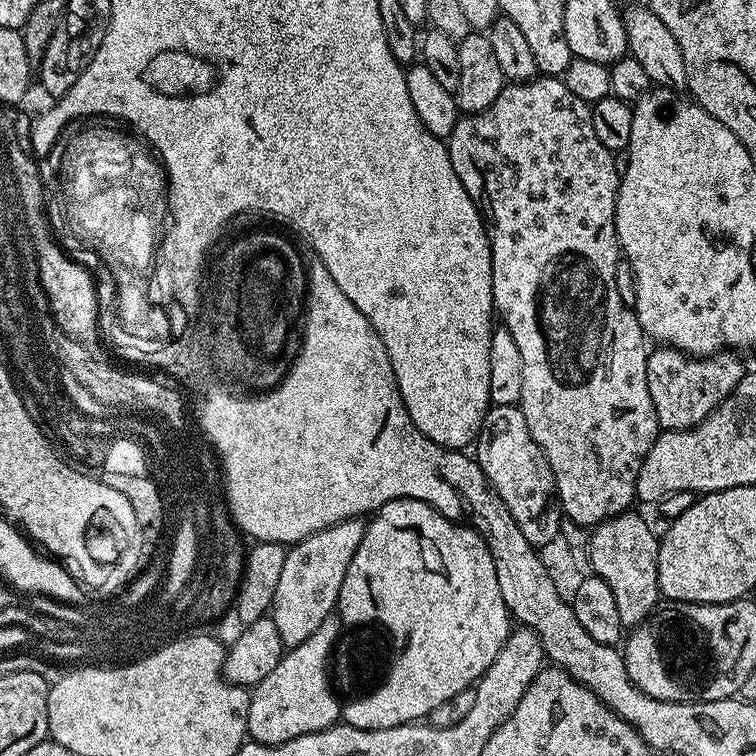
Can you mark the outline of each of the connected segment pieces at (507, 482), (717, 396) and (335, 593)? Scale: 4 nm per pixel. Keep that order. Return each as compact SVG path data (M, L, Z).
M515 404L495 405L484 416L480 436L484 439L486 436L492 436L489 440L479 441L481 444L478 453L480 469L492 485L492 491L500 495L506 510L529 543L533 546L551 545L560 532L560 520L562 521L562 509L556 494L556 479L550 470L546 454L528 432L524 413Z
M676 346L660 347L664 348L653 347L648 354L648 389L650 398L654 402L656 421L664 430L692 428L696 424L700 424L735 390L738 382L742 382L742 378L746 375L746 367L744 368L743 362L736 357L739 355L728 350L720 350L715 354L704 354L697 358L695 355L685 354Z
M363 519L344 520L287 549L286 562L282 564L282 575L278 578L278 590L274 590L270 609L270 618L274 626L278 626L278 638L282 638L285 649L306 642L306 638L322 626L325 618L337 611L342 582L346 570L350 570L354 550L358 550L358 542L362 542L365 527Z

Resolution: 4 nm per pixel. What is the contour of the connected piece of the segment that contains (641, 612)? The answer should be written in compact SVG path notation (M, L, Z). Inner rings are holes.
M629 510L599 522L593 529L588 550L595 575L607 582L614 592L620 623L633 628L650 616L660 600L657 555L659 537L635 511Z

